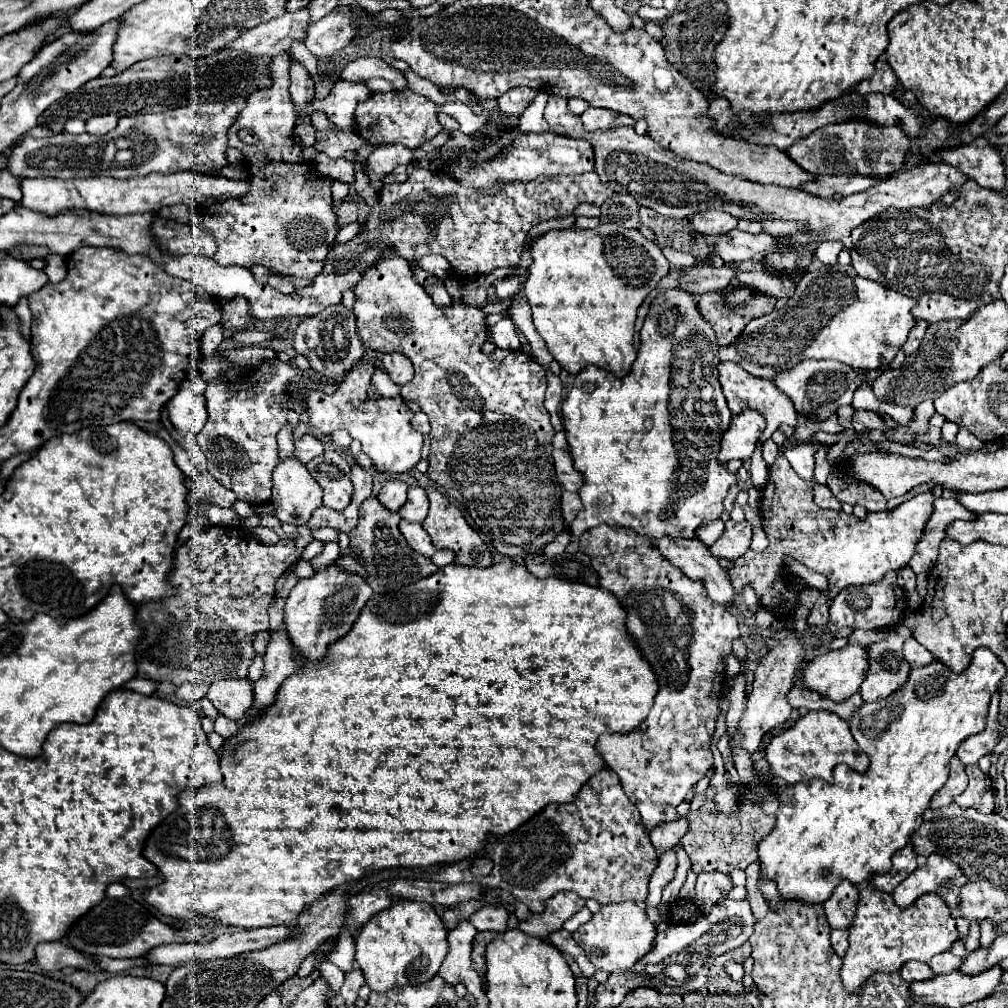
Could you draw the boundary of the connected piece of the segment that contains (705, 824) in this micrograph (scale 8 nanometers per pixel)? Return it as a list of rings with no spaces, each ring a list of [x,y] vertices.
[[[747,789],[741,793],[733,817],[727,817],[719,811],[713,811],[713,813],[691,811],[687,819],[689,819],[689,831],[687,835],[683,835],[681,845],[691,857],[695,873],[703,873],[703,871],[731,873],[735,869],[747,869],[747,865],[759,859],[759,853],[757,853],[759,841],[767,837],[775,827],[775,817],[765,815],[761,811],[757,797]]]

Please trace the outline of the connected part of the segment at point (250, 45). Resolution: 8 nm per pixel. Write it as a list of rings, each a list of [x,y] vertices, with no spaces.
[[[305,9],[299,13],[285,13],[273,21],[261,23],[255,29],[245,29],[225,49],[243,51],[247,55],[275,55],[291,47],[291,41],[303,41],[309,15]]]

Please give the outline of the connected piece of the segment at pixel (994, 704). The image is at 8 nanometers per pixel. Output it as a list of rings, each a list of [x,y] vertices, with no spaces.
[[[997,690],[991,697],[985,729],[981,733],[973,735],[973,737],[967,737],[959,745],[957,757],[961,759],[963,765],[975,765],[983,755],[989,755],[991,749],[993,749],[993,745],[999,741],[997,739],[996,725],[999,715],[999,701],[999,690]]]

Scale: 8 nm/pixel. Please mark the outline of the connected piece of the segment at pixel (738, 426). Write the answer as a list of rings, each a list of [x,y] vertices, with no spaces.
[[[745,409],[731,419],[729,429],[723,433],[721,449],[719,449],[719,461],[731,461],[731,459],[751,459],[755,451],[755,443],[766,427],[766,421],[761,413],[753,409]]]

